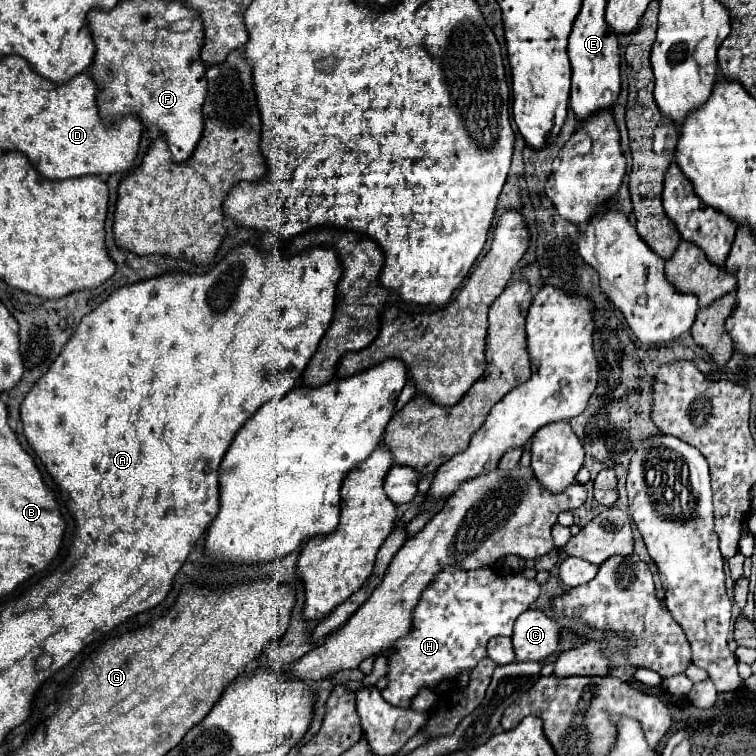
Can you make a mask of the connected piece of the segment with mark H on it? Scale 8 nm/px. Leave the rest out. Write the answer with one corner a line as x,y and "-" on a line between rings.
455,565
443,567
435,575
433,583
421,593
421,599
413,611
411,631
389,647
393,649
393,653
387,657
387,687
381,691
383,699
391,705
409,707
421,689
427,687
435,691
441,681
453,679
463,671
473,671
475,665
487,657
489,639
499,635
509,637
513,633
515,619
533,605
533,601
539,597
539,591
541,589
535,579
527,579
521,573
501,575
499,569
493,565
485,565
471,571
465,571

